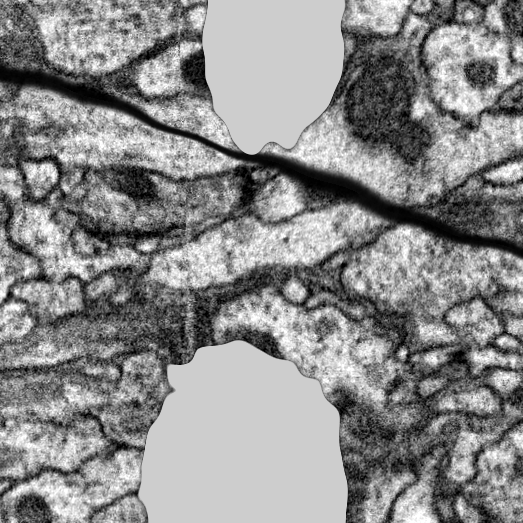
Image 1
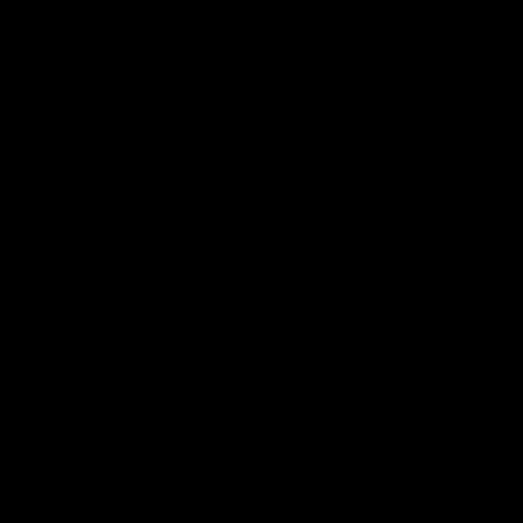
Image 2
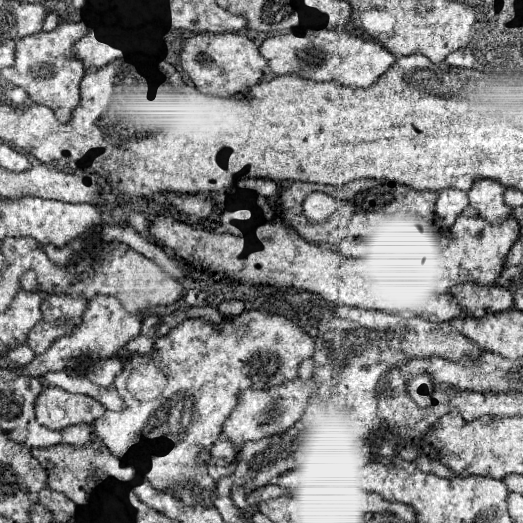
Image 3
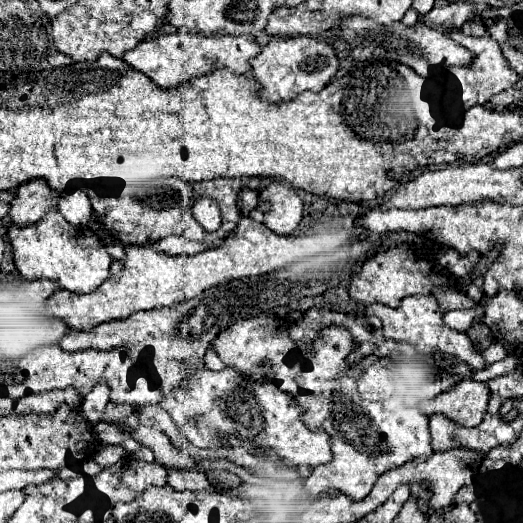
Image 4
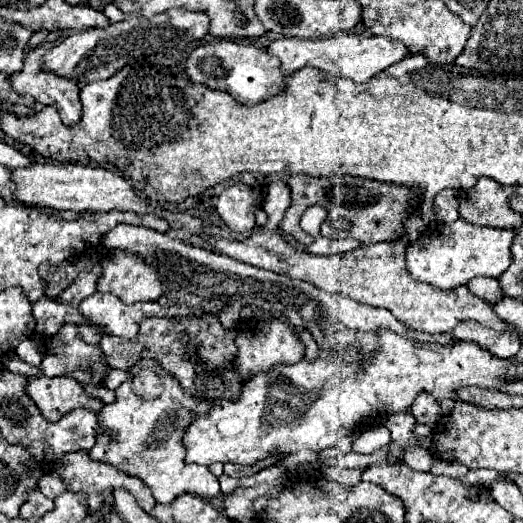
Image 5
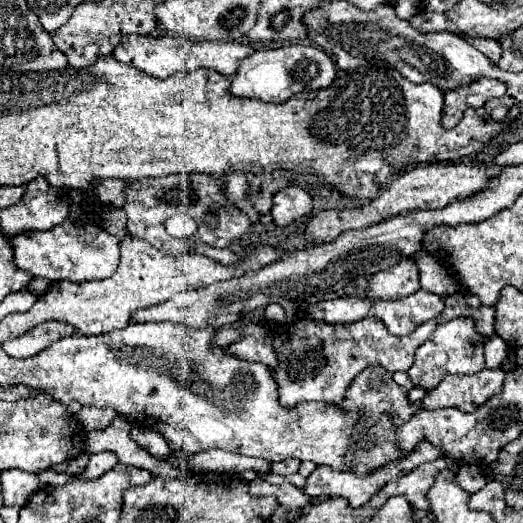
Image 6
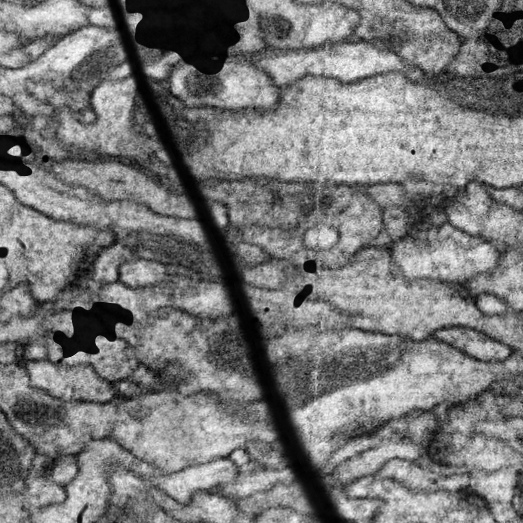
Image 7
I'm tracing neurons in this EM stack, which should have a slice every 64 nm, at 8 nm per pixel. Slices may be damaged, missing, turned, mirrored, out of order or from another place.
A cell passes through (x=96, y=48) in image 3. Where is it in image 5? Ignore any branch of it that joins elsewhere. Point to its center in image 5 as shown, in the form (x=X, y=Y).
(x=90, y=56)

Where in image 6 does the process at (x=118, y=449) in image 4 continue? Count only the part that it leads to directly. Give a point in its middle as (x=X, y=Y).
(x=100, y=463)

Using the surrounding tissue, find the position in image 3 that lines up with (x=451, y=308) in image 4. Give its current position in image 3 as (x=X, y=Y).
(x=71, y=308)

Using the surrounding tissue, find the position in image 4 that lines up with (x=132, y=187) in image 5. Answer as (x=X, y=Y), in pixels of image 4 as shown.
(x=390, y=187)

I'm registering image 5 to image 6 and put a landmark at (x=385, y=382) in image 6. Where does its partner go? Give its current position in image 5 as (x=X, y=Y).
(x=137, y=382)

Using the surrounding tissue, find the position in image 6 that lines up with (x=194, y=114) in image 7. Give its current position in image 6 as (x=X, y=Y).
(x=308, y=105)

